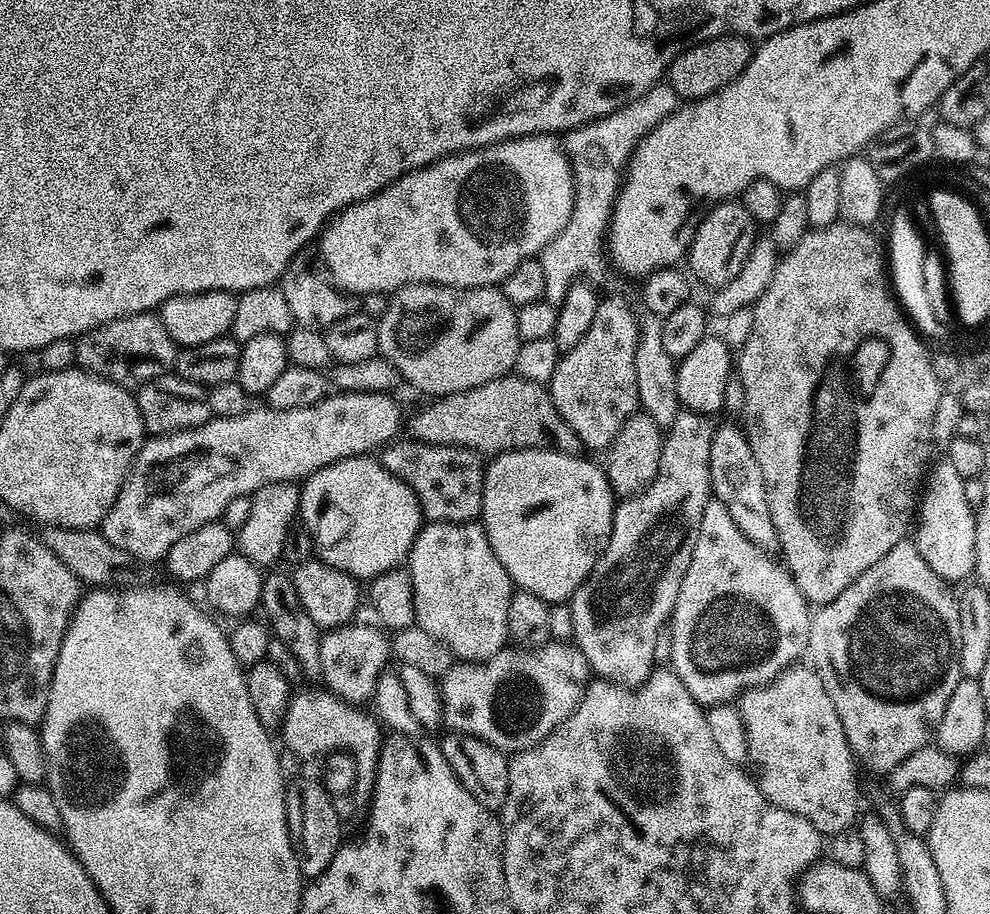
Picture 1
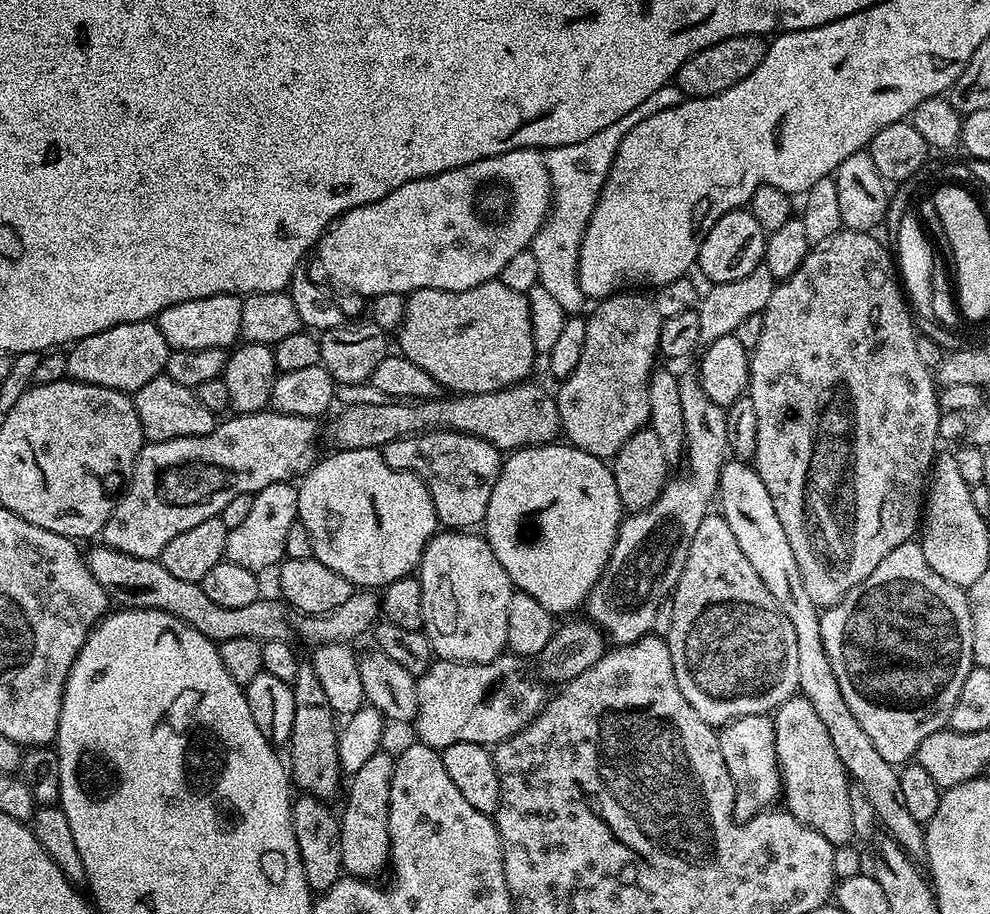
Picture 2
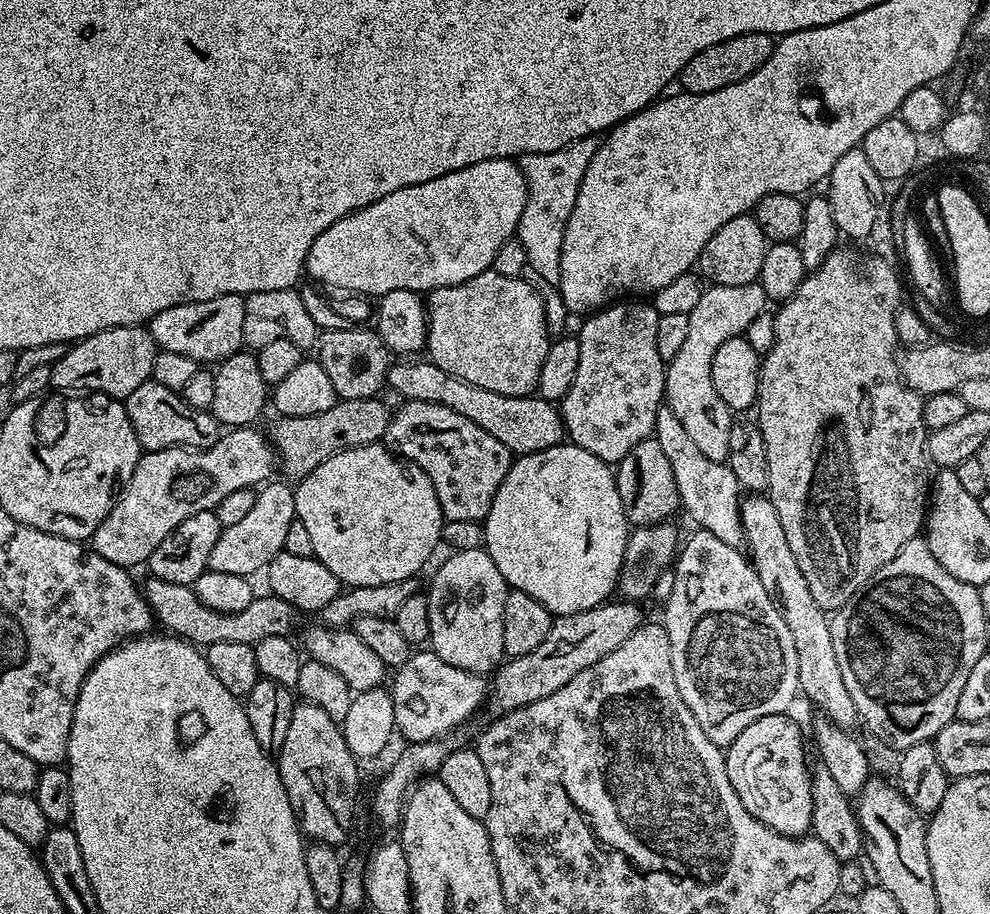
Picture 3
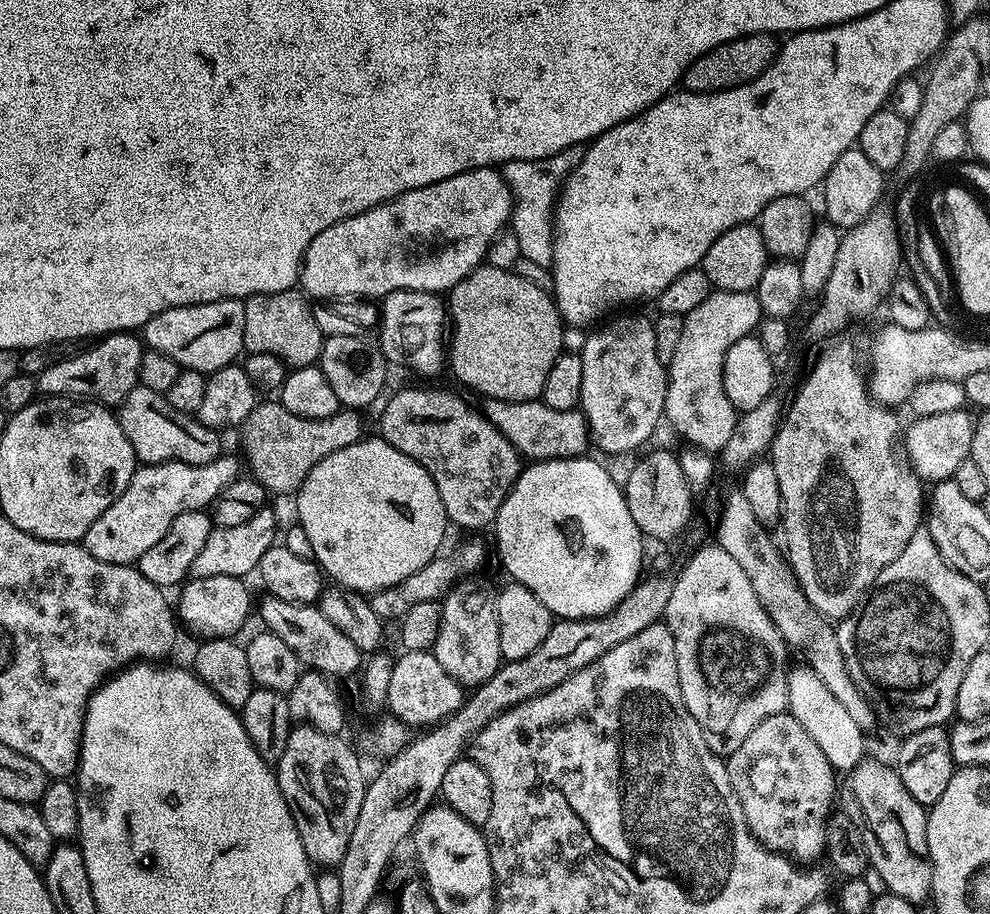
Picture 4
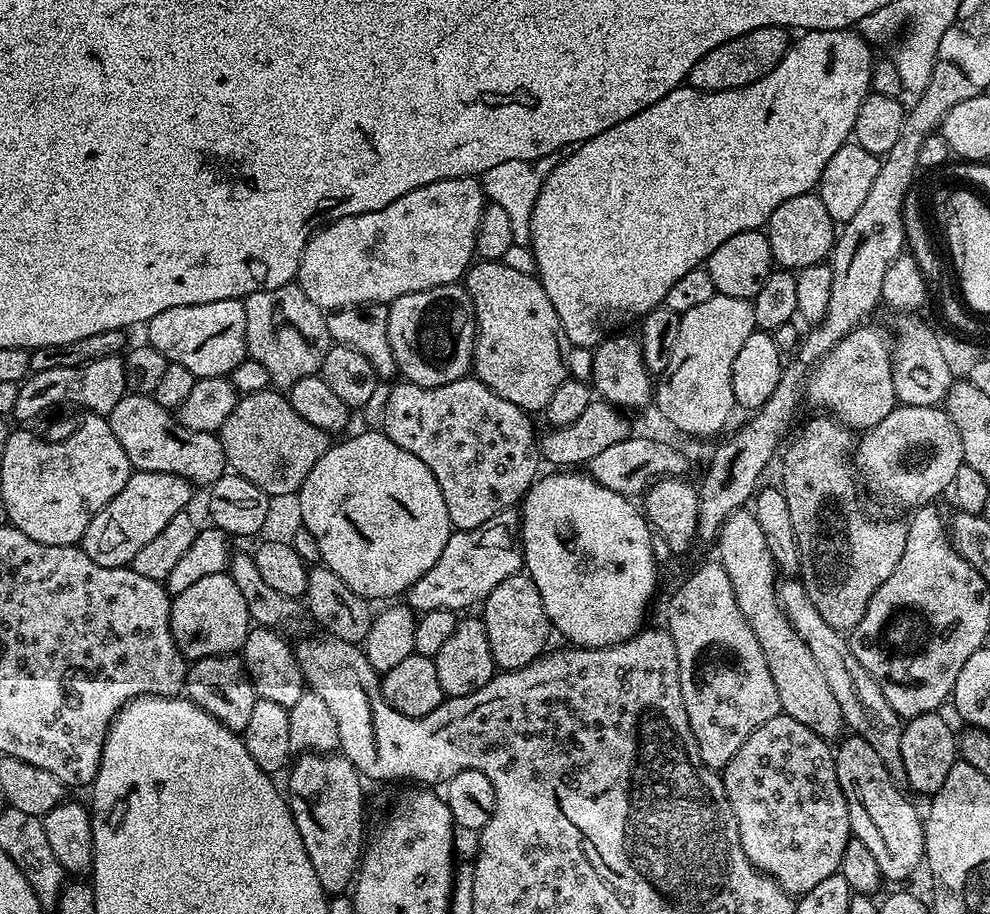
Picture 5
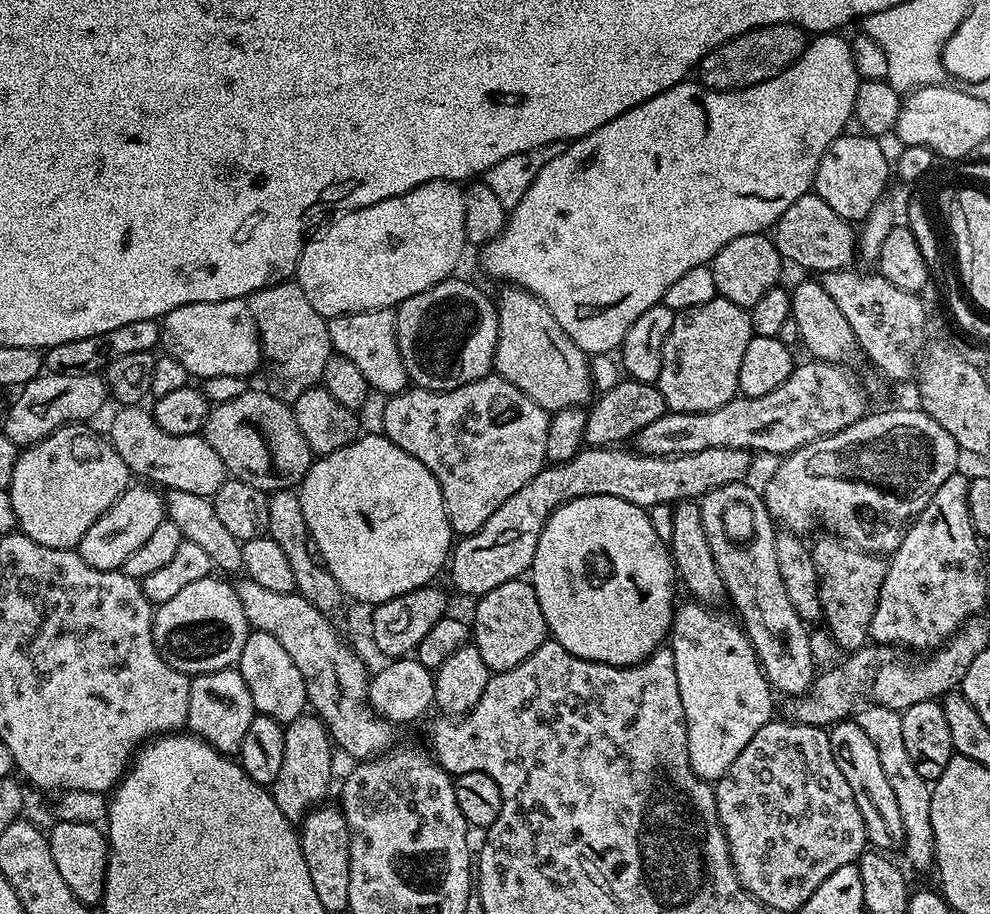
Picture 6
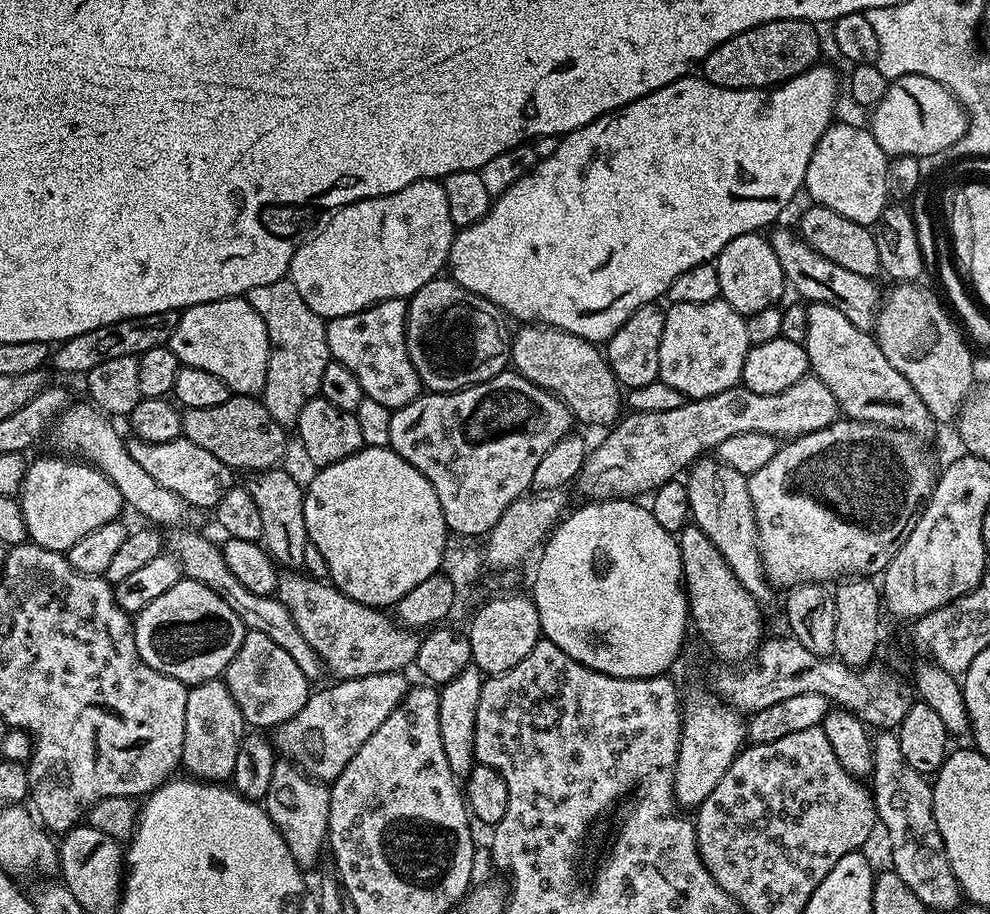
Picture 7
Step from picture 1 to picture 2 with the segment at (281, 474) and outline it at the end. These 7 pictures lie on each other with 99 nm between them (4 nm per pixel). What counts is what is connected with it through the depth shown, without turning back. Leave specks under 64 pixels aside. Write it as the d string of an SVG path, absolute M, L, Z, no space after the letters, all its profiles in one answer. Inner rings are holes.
M265 410L232 414L224 419L205 436L187 436L166 442L153 440L141 447L132 475L104 527L102 540L107 547L122 554L134 554L134 558L155 560L178 534L194 530L194 526L206 522L206 518L219 516L238 494L255 494L271 484L295 481L309 472L318 459L316 439L322 436L322 428L316 425L319 423L313 417Z

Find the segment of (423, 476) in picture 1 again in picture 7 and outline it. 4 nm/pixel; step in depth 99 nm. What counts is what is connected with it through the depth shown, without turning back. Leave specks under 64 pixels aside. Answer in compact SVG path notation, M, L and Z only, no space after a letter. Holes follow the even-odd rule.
M505 370L486 382L463 388L457 392L421 394L406 406L395 409L390 418L390 438L387 447L394 449L402 458L406 458L406 462L410 462L410 466L414 466L414 470L418 470L418 474L422 474L426 478L426 482L430 482L430 486L434 486L434 494L438 494L438 502L442 506L442 514L449 533L456 535L457 532L460 536L480 536L480 538L484 538L496 525L498 518L502 518L506 506L510 506L532 488L534 470L538 470L538 462L542 462L546 450L550 450L550 446L554 446L554 442L558 442L563 436L568 435L569 432L573 431L573 428L574 417L572 411L558 397L542 390L534 382L530 382L525 376L520 376L514 370Z

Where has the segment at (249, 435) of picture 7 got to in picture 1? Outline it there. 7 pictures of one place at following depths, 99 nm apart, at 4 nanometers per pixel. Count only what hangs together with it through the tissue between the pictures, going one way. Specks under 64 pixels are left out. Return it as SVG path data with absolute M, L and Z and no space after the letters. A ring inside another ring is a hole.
M515 374L499 376L494 382L482 382L482 386L474 386L474 390L435 397L429 404L432 405L414 413L412 421L406 424L407 435L424 444L458 446L478 452L484 458L523 448L541 448L574 456L582 448L578 434L574 434L566 418L558 414L558 406L554 406L547 387Z

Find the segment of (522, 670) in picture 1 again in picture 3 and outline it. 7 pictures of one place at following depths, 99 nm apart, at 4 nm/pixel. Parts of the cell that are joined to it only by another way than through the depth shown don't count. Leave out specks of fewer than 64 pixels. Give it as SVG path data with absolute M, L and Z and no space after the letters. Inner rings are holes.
M416 650L412 656L398 669L395 669L396 676L390 680L390 691L394 702L394 722L396 732L405 736L408 744L418 742L430 742L452 734L455 728L460 728L476 711L486 704L486 697L490 691L483 675L458 670L458 666L450 666L450 662L442 662L438 654L431 650Z

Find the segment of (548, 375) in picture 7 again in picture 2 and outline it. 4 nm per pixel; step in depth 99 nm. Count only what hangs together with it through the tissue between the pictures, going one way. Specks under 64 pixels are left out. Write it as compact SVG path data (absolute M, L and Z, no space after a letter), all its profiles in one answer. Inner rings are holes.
M499 278L461 292L420 288L407 293L404 317L398 329L399 355L426 370L430 377L437 380L441 389L452 394L486 394L525 383L536 364L536 340L532 337L532 308L528 305L528 299L525 293L502 286Z

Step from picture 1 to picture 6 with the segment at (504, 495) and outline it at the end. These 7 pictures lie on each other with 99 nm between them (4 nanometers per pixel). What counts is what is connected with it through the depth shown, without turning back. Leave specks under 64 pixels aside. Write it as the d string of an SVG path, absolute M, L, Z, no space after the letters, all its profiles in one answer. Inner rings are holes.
M609 496L578 498L554 510L538 538L530 569L530 583L551 639L578 658L619 668L642 663L669 639L674 615L672 583L677 580L669 545L658 538L647 511Z

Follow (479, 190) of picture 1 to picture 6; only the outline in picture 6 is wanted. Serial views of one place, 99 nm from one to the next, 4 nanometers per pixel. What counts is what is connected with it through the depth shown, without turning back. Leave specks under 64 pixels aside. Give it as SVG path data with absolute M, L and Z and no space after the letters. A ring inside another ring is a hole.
M431 180L414 190L410 190L401 196L386 198L382 202L374 202L374 206L355 208L353 212L346 212L335 217L336 220L325 232L320 232L316 237L309 239L300 252L294 273L295 283L299 284L302 294L310 298L310 306L318 310L318 314L325 318L345 316L351 312L373 312L379 308L395 309L406 298L414 298L414 294L422 294L422 290L430 290L438 282L449 279L452 272L460 264L464 256L464 248L468 244L466 238L466 206L464 205L464 188L459 183L450 180Z

